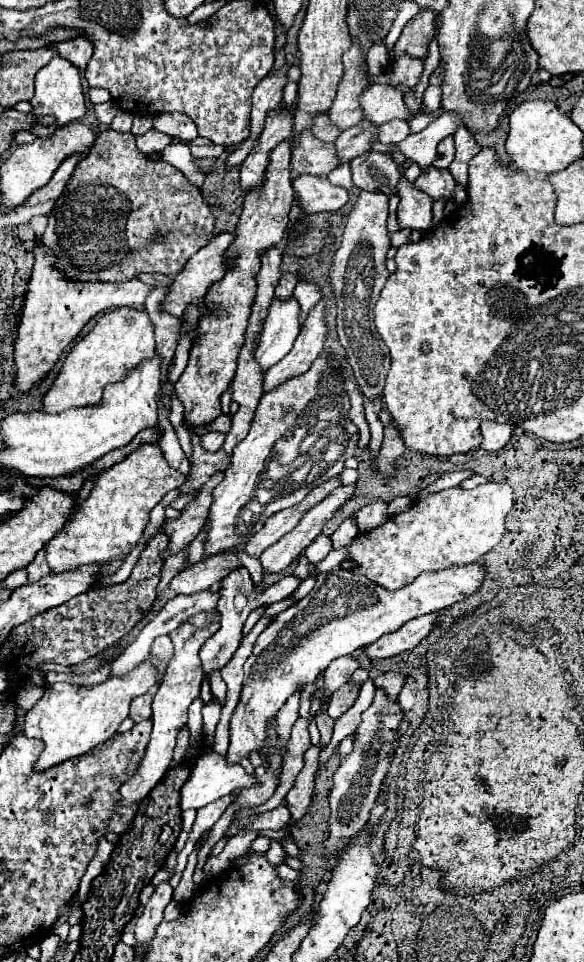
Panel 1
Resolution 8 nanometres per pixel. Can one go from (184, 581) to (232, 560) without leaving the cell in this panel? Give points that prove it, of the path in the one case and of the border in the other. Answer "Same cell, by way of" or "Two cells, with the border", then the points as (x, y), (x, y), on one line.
Same cell, by way of (209, 573)

